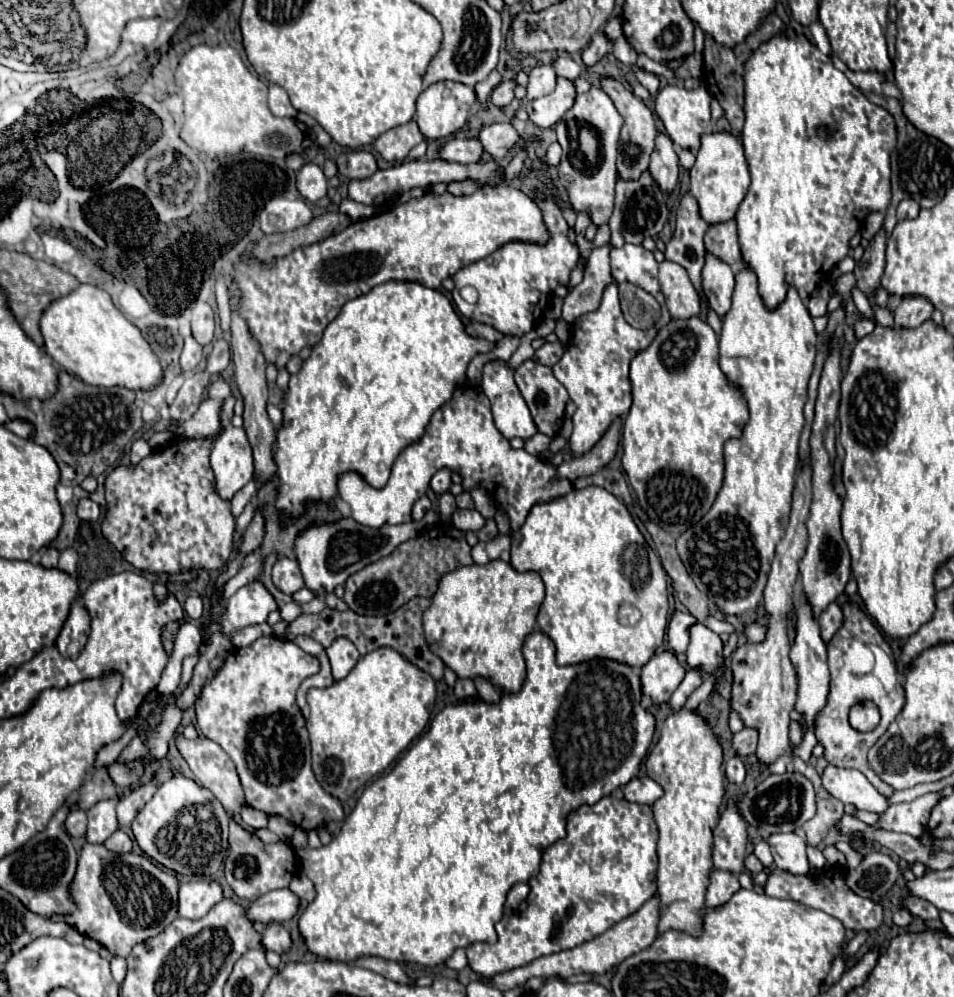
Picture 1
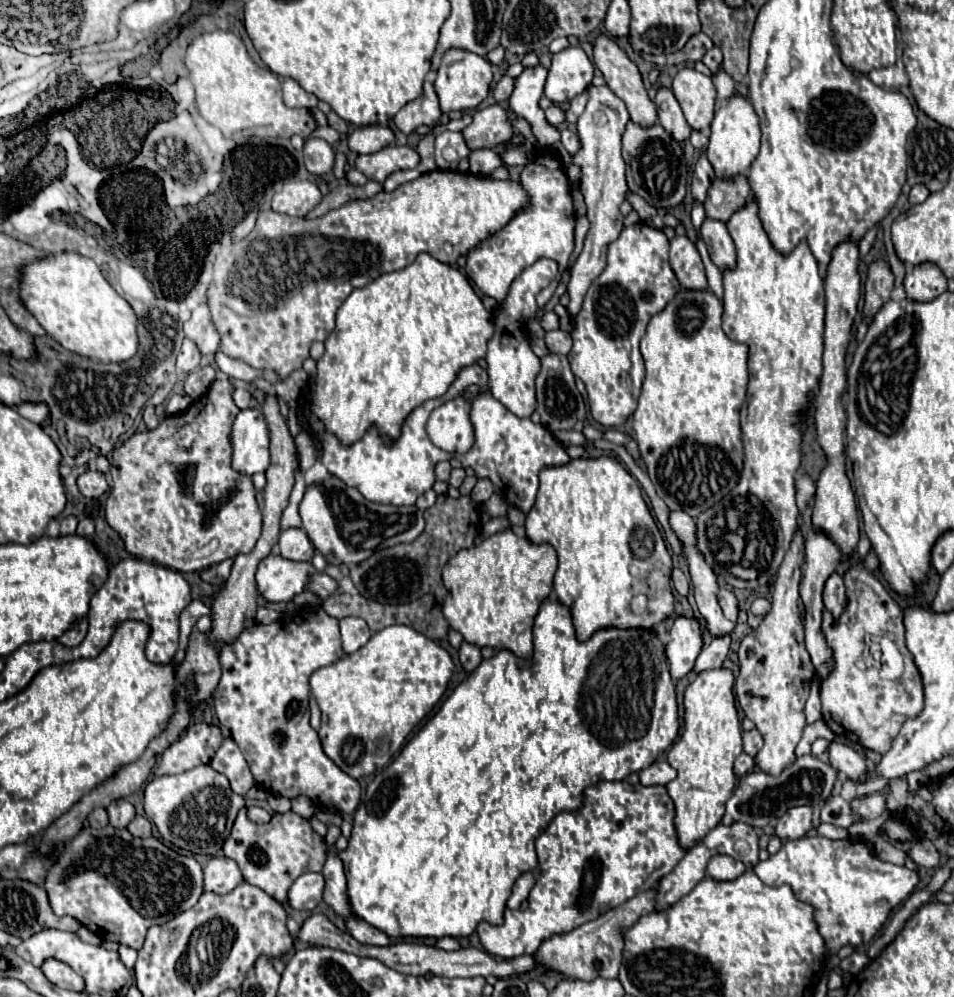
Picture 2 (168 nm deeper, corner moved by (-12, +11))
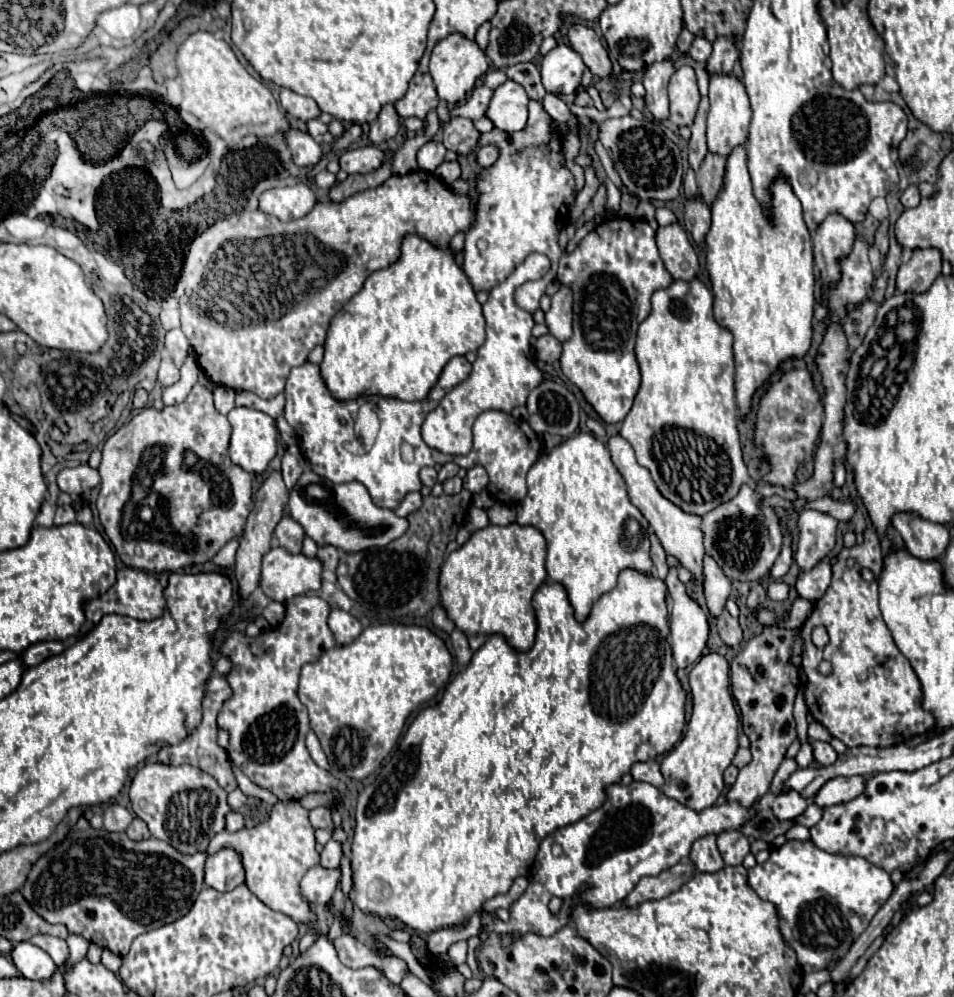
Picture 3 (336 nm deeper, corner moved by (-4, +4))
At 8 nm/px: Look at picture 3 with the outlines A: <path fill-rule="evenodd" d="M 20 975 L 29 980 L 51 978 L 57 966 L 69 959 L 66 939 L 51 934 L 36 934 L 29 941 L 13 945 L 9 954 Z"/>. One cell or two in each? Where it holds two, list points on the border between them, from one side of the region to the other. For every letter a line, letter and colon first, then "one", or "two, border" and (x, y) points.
A: two, border (28, 941), (41, 948), (57, 965)

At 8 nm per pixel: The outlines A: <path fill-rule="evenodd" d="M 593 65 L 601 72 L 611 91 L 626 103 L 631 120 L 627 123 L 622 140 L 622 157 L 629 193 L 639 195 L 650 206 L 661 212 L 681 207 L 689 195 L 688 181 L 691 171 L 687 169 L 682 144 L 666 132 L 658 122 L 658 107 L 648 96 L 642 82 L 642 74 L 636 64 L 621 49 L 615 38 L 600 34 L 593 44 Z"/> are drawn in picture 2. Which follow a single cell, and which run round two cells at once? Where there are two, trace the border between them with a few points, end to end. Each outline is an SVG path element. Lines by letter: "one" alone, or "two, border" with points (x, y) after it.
A: two, border (630, 120), (642, 127), (650, 126), (657, 122)

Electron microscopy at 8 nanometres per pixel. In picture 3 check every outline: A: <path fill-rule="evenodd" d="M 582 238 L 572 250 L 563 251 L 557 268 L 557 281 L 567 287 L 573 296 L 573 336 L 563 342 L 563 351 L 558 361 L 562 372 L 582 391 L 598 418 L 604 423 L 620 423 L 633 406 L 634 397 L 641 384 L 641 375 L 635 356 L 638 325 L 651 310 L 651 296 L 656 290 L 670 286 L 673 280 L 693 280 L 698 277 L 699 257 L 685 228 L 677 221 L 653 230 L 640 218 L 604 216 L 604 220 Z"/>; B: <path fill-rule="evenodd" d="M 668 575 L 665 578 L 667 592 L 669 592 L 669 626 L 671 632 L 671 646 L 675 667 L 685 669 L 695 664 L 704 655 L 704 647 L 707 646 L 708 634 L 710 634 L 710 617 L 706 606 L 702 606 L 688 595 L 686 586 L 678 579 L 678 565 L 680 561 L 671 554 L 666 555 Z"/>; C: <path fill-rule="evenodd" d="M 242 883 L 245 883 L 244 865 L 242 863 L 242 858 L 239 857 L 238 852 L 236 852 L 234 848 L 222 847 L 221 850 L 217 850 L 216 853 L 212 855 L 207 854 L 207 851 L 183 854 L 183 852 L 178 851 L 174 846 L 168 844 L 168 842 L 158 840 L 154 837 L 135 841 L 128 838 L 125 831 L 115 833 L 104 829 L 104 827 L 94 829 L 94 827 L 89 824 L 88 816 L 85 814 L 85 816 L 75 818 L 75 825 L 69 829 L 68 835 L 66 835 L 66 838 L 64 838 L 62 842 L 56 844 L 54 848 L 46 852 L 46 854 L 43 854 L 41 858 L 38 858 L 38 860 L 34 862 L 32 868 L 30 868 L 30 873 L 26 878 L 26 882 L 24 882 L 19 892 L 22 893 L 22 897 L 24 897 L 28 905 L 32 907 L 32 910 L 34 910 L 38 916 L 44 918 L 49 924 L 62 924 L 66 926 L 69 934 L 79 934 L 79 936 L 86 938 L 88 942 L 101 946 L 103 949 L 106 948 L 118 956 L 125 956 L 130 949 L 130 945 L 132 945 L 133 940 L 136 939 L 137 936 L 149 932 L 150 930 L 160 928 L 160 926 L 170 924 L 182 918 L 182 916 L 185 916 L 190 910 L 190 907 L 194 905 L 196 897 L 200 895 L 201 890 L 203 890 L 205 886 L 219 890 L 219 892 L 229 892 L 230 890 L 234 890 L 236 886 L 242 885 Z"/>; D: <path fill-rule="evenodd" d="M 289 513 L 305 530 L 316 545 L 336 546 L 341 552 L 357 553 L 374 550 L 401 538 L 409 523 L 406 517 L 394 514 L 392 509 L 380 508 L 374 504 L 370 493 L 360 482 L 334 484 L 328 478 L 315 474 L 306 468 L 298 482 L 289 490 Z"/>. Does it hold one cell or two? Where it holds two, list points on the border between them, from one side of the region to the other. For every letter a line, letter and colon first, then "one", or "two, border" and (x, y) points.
A: two, border (655, 231), (654, 239), (658, 256), (673, 279)
B: one
C: two, border (209, 855), (204, 862), (204, 883), (206, 885)
D: one

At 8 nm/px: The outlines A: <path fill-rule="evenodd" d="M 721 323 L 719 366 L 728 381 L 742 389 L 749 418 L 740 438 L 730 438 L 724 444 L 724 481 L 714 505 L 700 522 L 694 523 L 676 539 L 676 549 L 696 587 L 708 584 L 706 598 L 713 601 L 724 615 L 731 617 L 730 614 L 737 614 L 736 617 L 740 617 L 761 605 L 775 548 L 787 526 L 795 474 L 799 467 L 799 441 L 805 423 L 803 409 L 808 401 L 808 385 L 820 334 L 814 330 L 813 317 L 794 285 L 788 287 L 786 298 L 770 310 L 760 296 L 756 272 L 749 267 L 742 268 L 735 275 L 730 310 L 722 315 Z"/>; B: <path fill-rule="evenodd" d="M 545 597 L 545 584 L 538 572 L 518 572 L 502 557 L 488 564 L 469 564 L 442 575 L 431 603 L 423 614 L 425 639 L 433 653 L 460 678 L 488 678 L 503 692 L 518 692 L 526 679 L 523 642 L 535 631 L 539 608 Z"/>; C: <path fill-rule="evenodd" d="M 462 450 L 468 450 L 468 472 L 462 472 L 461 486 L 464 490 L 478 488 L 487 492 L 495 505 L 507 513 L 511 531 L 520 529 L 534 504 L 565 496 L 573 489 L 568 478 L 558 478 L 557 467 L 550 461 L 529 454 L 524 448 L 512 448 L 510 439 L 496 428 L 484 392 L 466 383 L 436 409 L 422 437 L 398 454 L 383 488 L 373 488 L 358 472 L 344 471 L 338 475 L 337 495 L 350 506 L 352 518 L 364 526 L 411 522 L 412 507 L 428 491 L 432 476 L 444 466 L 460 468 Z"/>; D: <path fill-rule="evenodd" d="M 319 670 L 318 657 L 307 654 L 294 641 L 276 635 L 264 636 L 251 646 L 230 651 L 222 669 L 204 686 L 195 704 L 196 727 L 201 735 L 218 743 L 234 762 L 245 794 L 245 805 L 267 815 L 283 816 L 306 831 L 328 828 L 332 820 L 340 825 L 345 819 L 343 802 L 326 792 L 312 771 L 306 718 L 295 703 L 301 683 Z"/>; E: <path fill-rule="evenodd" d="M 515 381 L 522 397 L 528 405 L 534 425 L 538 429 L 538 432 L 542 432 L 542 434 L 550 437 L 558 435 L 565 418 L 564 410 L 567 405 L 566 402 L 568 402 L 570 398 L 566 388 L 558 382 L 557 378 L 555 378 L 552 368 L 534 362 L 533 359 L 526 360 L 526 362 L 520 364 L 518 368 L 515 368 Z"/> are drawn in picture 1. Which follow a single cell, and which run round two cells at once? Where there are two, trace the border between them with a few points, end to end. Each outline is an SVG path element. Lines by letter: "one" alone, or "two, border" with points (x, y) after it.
A: one
B: one
C: one
D: one
E: one

